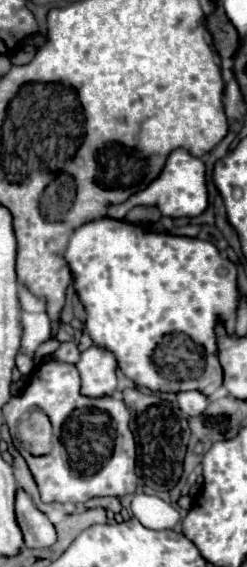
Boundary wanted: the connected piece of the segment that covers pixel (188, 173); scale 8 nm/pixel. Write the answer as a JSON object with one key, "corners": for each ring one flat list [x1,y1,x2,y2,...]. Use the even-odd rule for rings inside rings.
{"corners":[[174,149,168,155,162,173,146,189,134,193,126,201,126,205,110,207,108,215,116,217,116,219,124,217,136,205,156,205,164,217,196,217,196,215,200,215,208,205,206,167,204,167,204,163,200,159,196,159,196,157,192,157,190,153,186,153,186,149]]}

